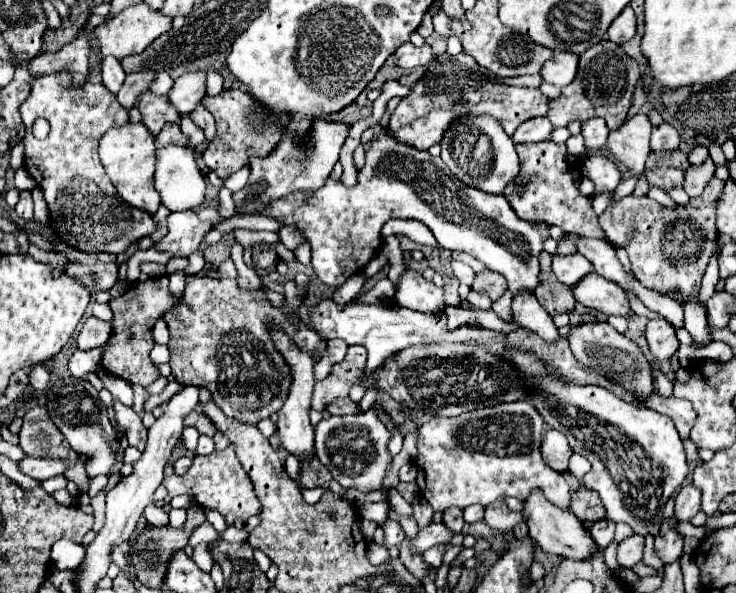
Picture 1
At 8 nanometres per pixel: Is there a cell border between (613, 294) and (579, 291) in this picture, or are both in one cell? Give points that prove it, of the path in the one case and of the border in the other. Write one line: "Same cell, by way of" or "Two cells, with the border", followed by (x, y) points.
Same cell, by way of (598, 289)

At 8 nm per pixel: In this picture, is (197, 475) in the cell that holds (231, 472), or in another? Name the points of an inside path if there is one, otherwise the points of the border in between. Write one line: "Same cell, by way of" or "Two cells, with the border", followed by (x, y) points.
Same cell, by way of (226, 470)

